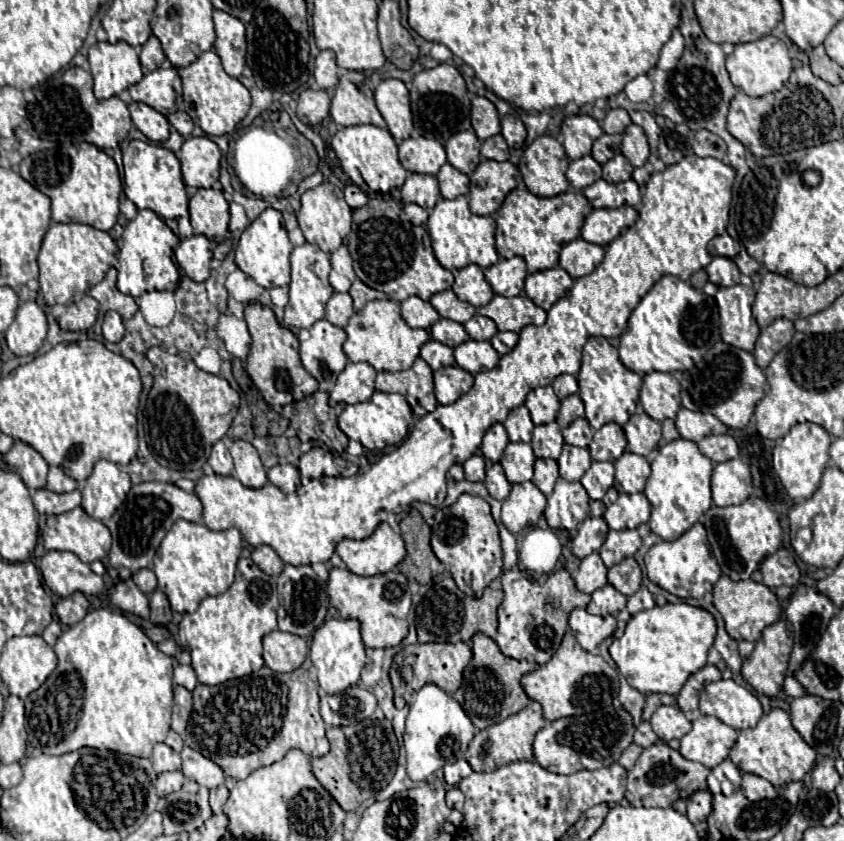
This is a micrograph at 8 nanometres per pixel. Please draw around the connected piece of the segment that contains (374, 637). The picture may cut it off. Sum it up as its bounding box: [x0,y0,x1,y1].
[328,569,412,649]

